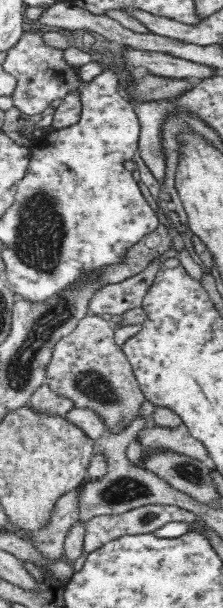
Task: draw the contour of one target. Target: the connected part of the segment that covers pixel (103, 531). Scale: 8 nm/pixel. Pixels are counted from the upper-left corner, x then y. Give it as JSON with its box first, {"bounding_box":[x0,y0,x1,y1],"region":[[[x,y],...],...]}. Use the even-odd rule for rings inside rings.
{"bounding_box":[84,505,197,556],"region":[[[172,505],[141,506],[140,509],[129,510],[126,514],[120,514],[120,516],[94,518],[86,524],[84,556],[90,555],[92,552],[98,550],[98,548],[102,548],[108,542],[114,542],[114,540],[118,540],[120,537],[154,533],[156,530],[162,528],[162,526],[170,524],[170,522],[184,522],[192,526],[196,521],[197,516],[192,512]]]}

